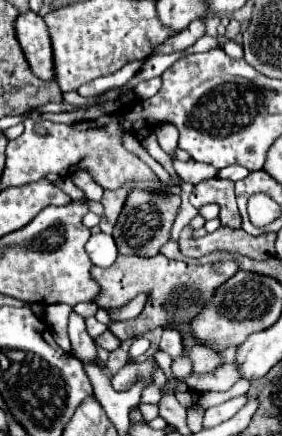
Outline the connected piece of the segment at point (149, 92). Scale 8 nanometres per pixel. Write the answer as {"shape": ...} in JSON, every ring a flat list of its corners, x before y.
{"shape":[[152,78,152,80,146,80,146,82,140,82,134,90,134,94,138,96,138,100,146,100,146,98,152,98,158,90,160,90,160,84,162,80,160,78]]}

